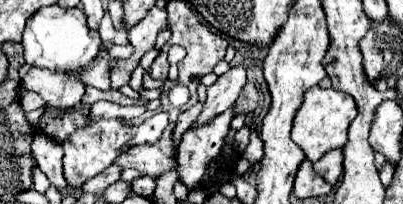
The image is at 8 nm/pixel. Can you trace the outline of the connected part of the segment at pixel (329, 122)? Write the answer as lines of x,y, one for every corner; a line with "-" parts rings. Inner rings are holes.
314,86
306,92
304,102
302,102
300,110
296,112
292,140
304,150
304,154
310,162
318,162
326,152
342,148
346,144
348,128
350,128
350,122
356,118
356,114
358,114
358,108
350,94
338,92
334,88
324,90
320,86

